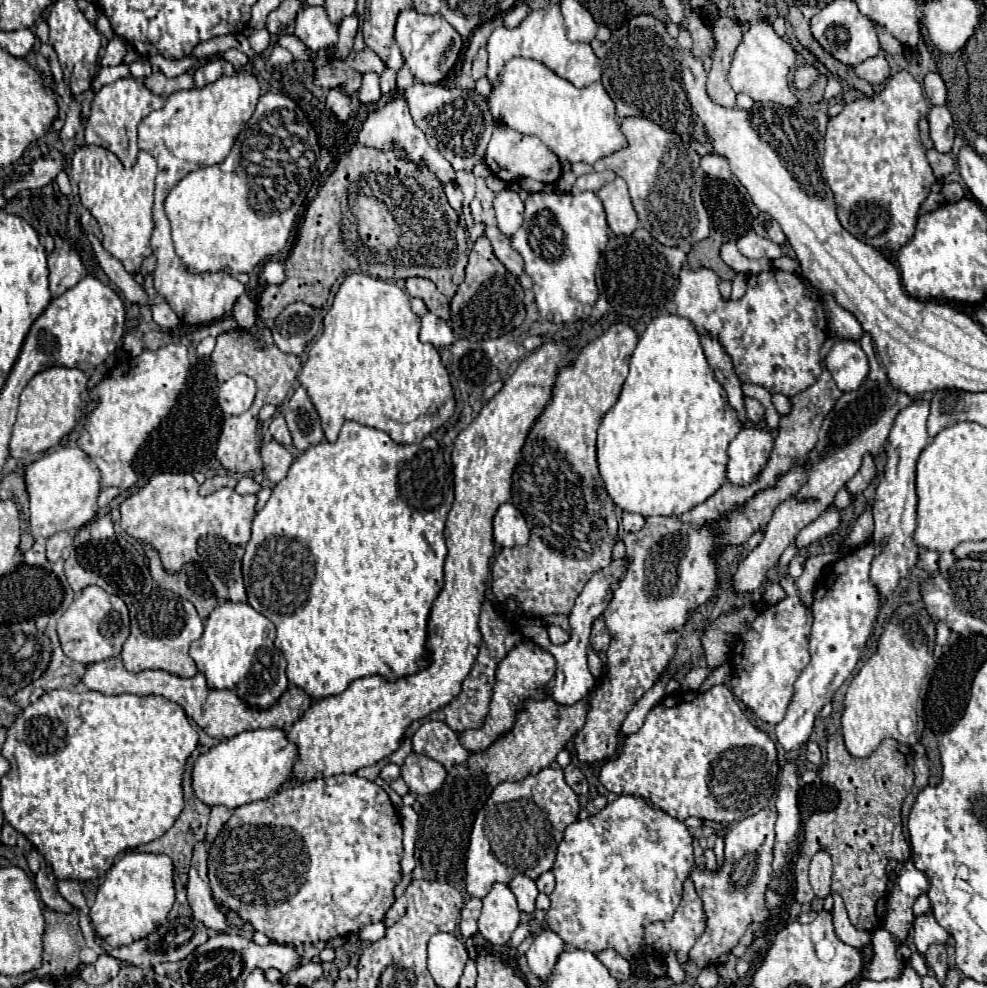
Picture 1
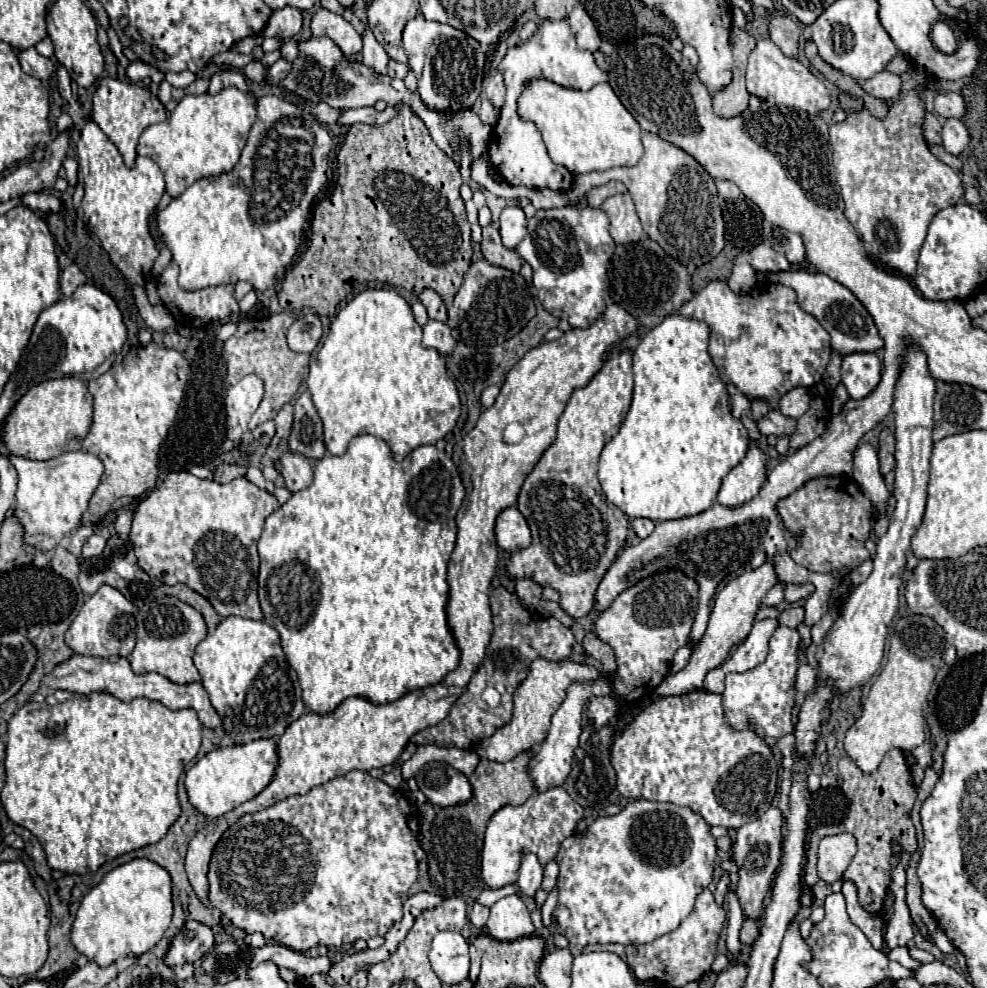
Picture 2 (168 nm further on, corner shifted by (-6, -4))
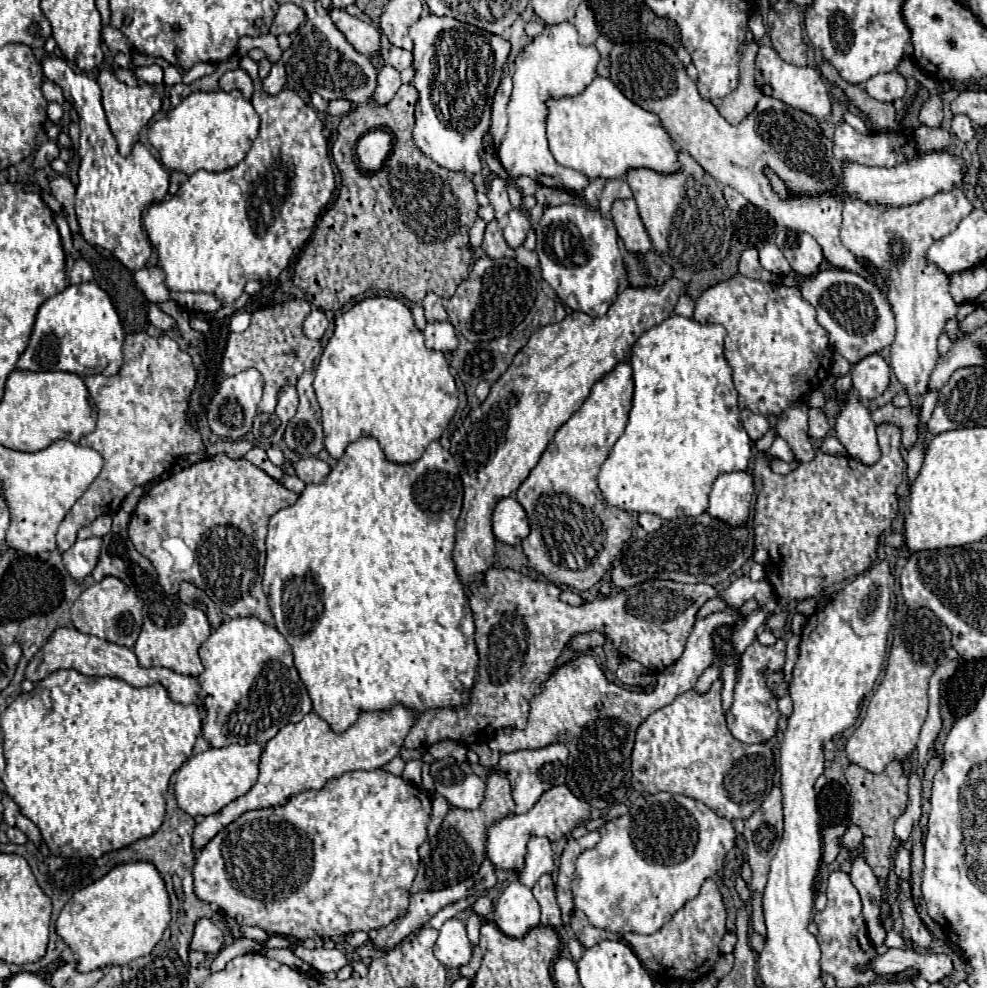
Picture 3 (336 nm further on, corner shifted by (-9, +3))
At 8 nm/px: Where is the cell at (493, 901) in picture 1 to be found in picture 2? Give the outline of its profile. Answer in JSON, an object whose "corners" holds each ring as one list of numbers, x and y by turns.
{"corners":[[515,894,497,900,491,906,491,916,487,920,487,932,495,940,507,940,507,942,519,940,523,936,531,936,535,928,531,924,525,902]]}

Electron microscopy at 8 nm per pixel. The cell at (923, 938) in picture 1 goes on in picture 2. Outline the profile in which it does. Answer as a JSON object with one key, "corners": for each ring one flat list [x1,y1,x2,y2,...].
{"corners":[[937,926,937,930,935,930,935,934,933,934,933,944,941,950,941,952,953,952,955,948,953,948,953,942,947,938,947,934,943,932,943,928,941,926]]}

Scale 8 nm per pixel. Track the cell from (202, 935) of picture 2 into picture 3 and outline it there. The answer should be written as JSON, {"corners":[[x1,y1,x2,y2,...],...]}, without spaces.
{"corners":[[200,919,196,923,190,949,204,953,218,953,222,949,222,943,224,943,224,933,210,919]]}

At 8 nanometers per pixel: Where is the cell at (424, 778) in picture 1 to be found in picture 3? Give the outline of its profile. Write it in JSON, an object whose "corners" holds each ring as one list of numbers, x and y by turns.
{"corners":[[452,757,440,759,430,767,436,791,448,799,452,807,478,809,484,799,486,781,478,777,468,763,460,763]]}

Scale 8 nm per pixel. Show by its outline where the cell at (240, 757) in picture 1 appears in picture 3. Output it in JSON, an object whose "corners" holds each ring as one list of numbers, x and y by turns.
{"corners":[[228,745,222,749,208,749,190,757,178,771,174,781,174,797,178,807,190,817,206,817,224,809,230,801,246,795,258,779,258,761,262,745]]}

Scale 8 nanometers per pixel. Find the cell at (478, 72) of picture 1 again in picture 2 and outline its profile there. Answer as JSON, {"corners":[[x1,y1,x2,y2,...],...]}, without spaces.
{"corners":[[493,72,487,82,485,82,485,94,487,98,493,102,495,108,503,106,503,96,505,96,505,88,503,88,503,76,499,72]]}

